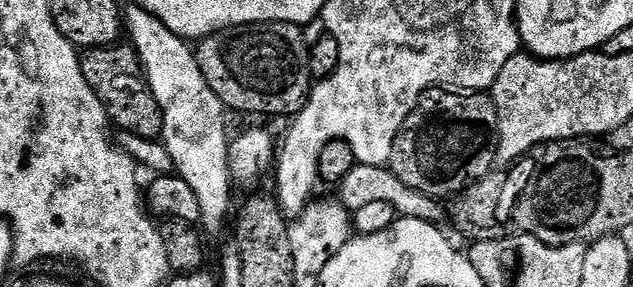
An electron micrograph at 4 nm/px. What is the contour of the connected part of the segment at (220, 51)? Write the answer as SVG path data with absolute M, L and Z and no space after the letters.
M246 23L244 27L231 27L228 31L216 31L213 35L205 36L195 47L199 69L203 71L203 77L215 91L223 107L230 112L246 111L249 115L296 116L297 112L305 107L311 90L310 44L307 41L305 43L305 35L301 32L304 30L296 23L272 24L271 31L277 34L274 39L268 39L265 35L257 39L260 31L263 31L262 24Z

